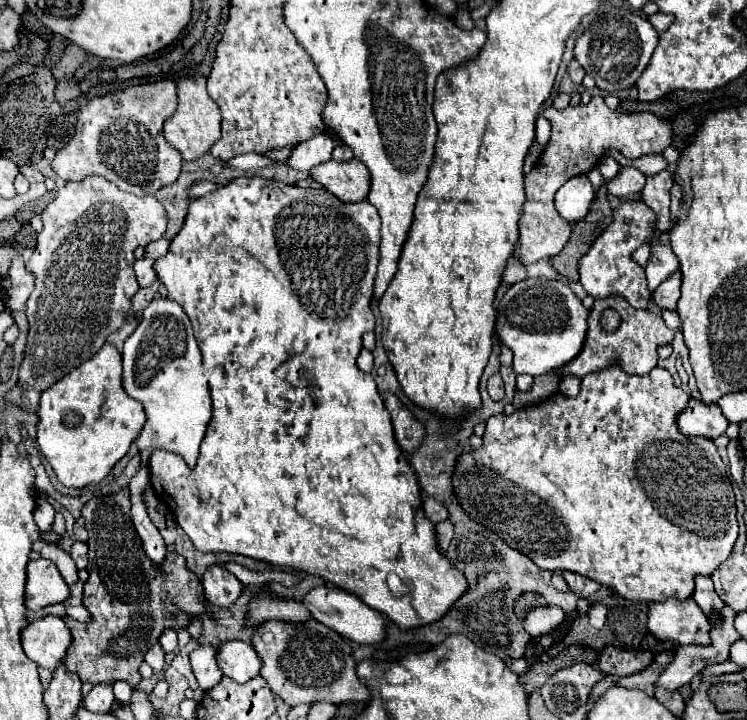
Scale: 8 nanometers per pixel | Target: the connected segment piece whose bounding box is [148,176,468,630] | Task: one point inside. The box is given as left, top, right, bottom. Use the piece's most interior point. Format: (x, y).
(299, 467)

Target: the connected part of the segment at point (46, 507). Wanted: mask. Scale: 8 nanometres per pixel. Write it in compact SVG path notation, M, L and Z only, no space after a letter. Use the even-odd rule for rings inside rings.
M38 498L36 500L36 508L34 508L34 520L40 528L40 532L48 532L52 528L52 522L54 522L54 508L50 502Z

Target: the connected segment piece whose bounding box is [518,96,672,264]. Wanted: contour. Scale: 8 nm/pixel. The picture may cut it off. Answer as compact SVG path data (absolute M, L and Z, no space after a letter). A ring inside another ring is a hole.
M594 96L586 106L568 106L564 110L546 106L542 116L552 124L552 136L546 152L540 154L532 172L524 176L526 202L518 222L518 254L524 264L532 264L544 256L556 256L568 242L572 224L566 222L554 208L554 194L568 178L586 174L598 166L608 148L620 150L626 158L640 158L648 154L662 154L672 144L672 128L668 122L660 120L652 112L620 114L610 110L602 96Z

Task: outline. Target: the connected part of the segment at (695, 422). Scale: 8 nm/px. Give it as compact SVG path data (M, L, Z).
M690 400L690 406L678 416L678 426L682 434L690 436L706 436L706 438L718 438L726 432L728 420L724 418L718 404L706 406L700 400Z

